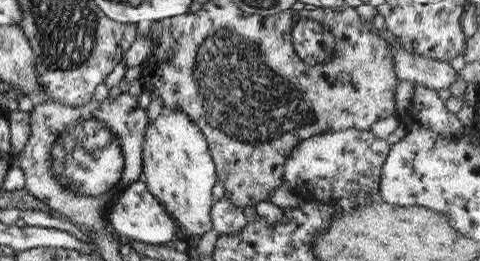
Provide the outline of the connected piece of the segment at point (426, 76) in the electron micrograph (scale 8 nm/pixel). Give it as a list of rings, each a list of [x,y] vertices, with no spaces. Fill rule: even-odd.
[[[395,38],[392,54],[397,82],[408,80],[415,85],[438,91],[449,88],[457,80],[457,71],[448,62],[409,54],[399,44],[399,38]]]

